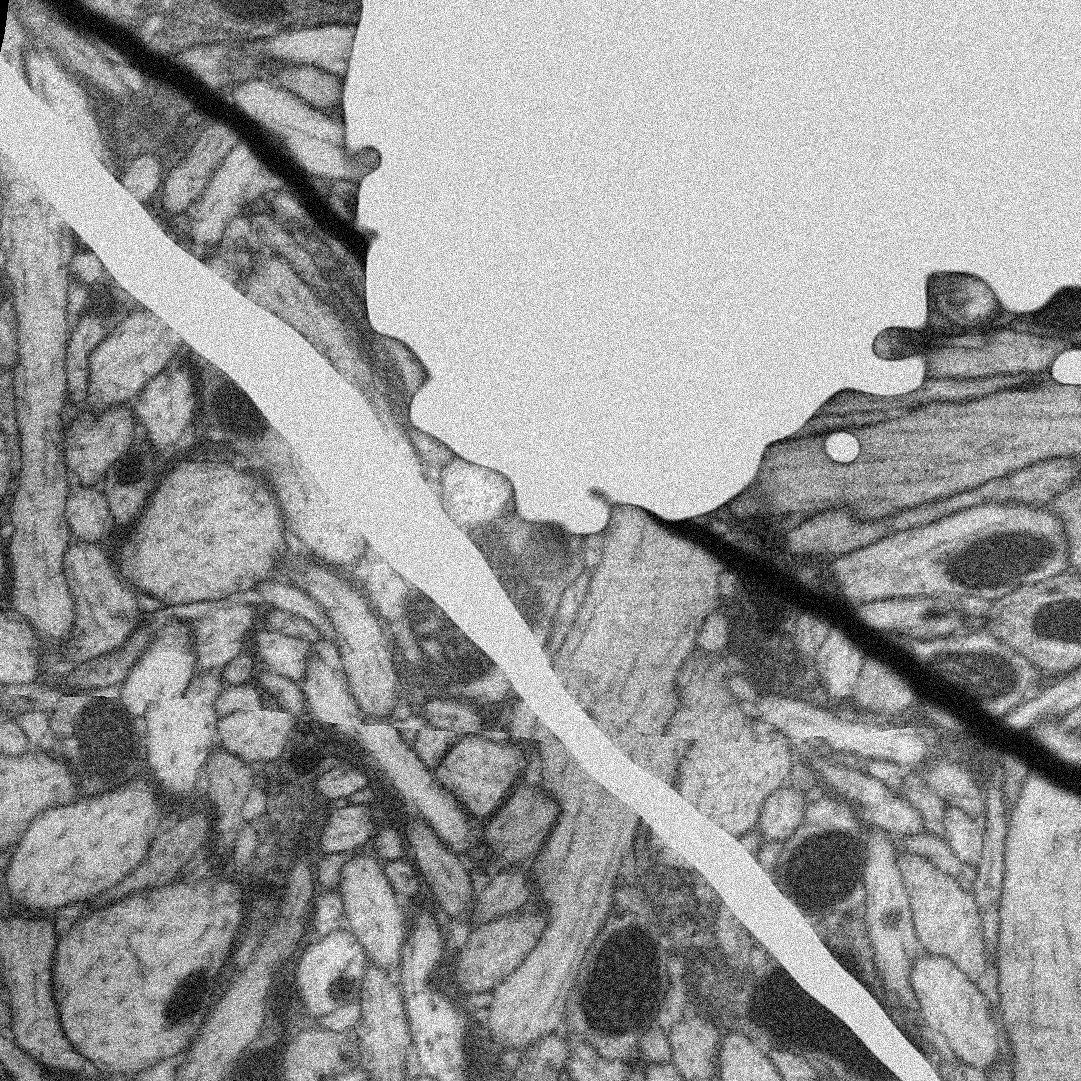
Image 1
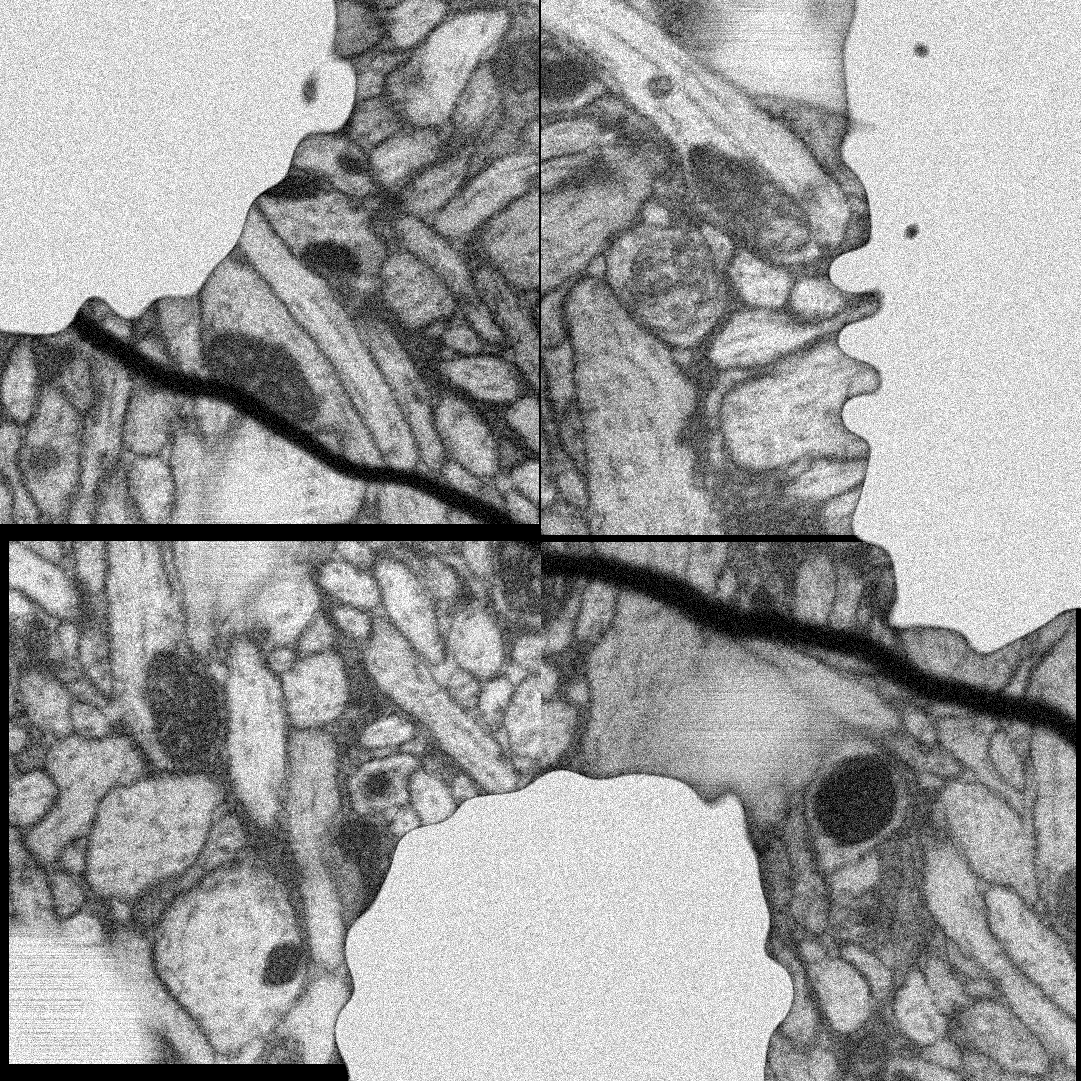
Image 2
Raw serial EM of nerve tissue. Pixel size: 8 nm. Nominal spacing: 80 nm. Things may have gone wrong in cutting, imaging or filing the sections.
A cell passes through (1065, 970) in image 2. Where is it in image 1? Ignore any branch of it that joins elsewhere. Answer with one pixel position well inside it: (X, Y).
(950, 1004)

